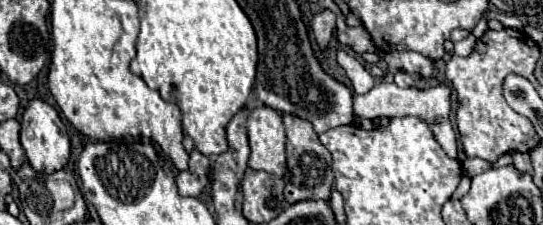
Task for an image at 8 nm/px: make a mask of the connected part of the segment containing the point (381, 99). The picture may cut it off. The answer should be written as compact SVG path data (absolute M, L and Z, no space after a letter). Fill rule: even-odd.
M379 81L369 93L365 95L353 95L353 109L355 115L365 117L365 119L375 119L375 117L403 117L403 115L411 115L411 117L419 117L421 121L425 121L429 125L429 129L433 131L435 139L441 143L441 147L445 149L445 153L449 157L457 157L457 139L455 139L455 131L451 127L451 89L447 85L437 85L431 89L417 89L417 87L399 87L395 83L387 83L387 81Z

